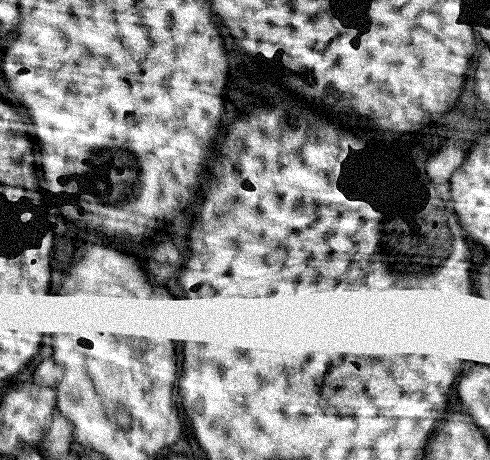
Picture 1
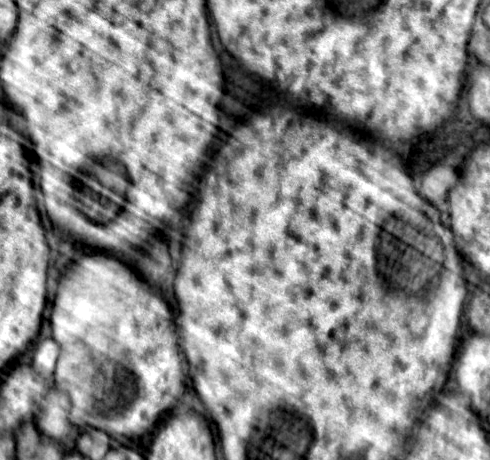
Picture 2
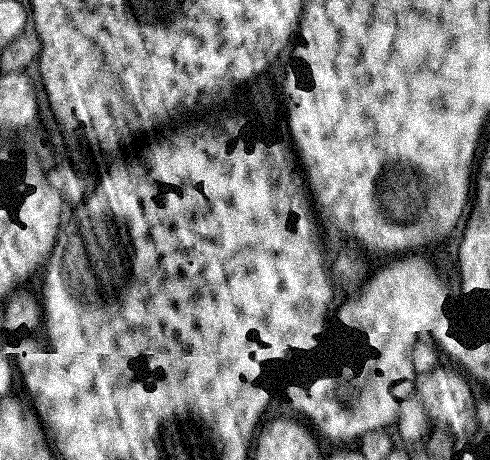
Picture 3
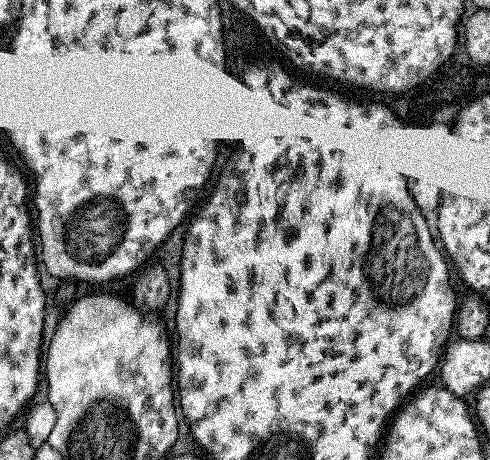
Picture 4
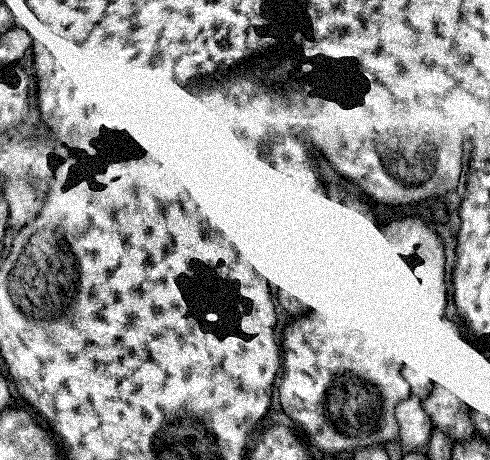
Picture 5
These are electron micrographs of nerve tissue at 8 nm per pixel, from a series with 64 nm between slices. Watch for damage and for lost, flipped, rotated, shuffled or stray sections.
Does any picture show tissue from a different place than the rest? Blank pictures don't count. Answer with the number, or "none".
none

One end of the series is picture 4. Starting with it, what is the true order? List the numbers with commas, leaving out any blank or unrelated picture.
4, 5, 2, 3, 1

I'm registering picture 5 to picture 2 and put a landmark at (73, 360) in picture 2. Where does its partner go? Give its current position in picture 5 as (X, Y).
(387, 380)

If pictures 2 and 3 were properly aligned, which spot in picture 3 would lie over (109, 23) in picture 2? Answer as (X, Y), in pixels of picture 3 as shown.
(399, 22)

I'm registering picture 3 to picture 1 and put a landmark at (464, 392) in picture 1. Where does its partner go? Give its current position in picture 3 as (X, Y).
(4, 376)

